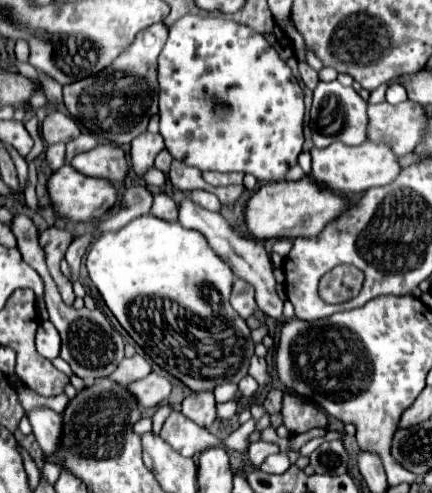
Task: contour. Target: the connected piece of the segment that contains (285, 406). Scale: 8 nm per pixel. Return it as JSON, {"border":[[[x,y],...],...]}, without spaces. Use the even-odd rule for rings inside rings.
{"border":[[[284,392],[280,414],[284,418],[284,426],[292,436],[308,432],[316,426],[324,428],[328,424],[328,416],[326,412],[322,412],[322,408],[310,404],[308,400],[302,400],[300,396],[292,396],[290,392]]]}

